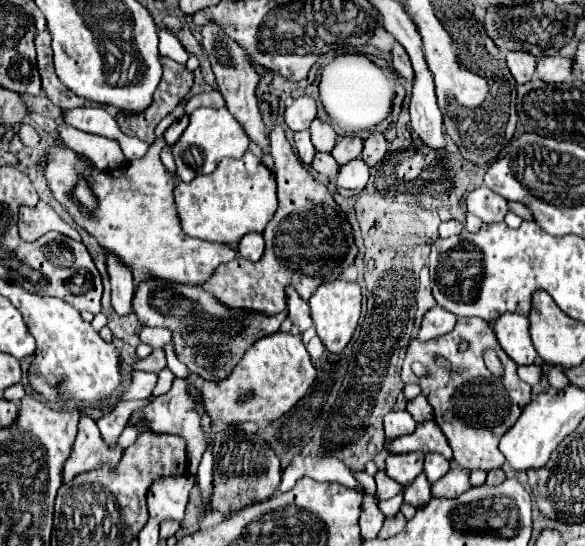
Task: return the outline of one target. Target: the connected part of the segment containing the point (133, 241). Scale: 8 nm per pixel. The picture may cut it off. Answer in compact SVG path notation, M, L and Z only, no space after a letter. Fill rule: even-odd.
M158 138L144 158L126 162L124 166L110 172L86 164L78 152L64 144L52 144L44 150L42 158L46 160L42 164L44 178L52 196L66 208L72 220L90 236L94 236L108 254L116 256L126 268L130 268L134 276L202 286L208 282L208 278L212 278L216 266L236 258L236 250L226 244L212 244L184 234L174 210L172 196L172 190L178 184L178 176L168 172L160 162L158 154L162 144L164 142ZM80 178L88 182L88 188L98 200L98 208L82 212L82 204L74 196L74 186Z

